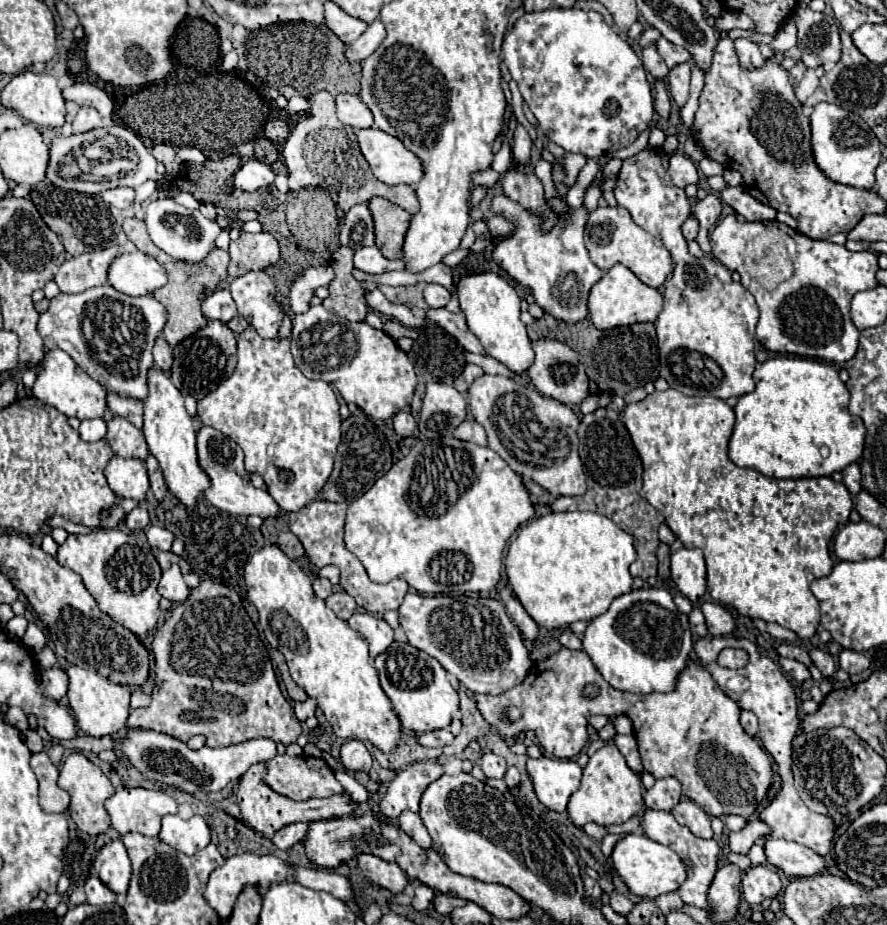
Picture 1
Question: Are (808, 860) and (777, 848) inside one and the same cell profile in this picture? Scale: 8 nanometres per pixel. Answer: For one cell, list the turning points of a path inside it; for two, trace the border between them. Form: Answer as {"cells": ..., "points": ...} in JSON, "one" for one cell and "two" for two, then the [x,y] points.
{"cells":"one","points":[[792,851]]}

